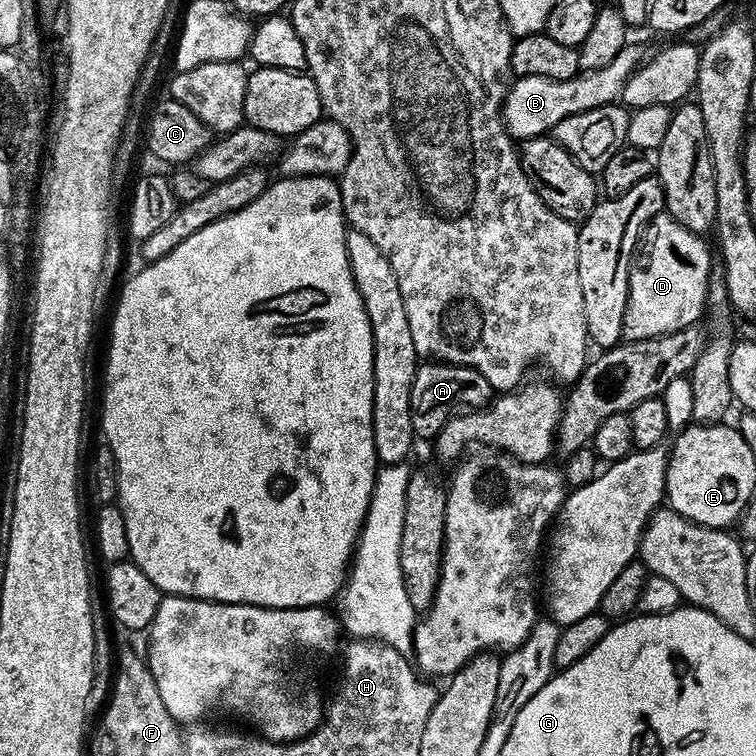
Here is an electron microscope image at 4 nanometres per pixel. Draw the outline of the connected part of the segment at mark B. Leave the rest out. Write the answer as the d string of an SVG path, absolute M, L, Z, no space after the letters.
M610 64L602 70L580 72L574 78L566 80L546 78L545 75L519 76L509 85L504 96L501 108L504 128L515 141L523 142L549 133L558 122L573 117L574 114L615 103L623 95L627 82L620 74L622 72Z

